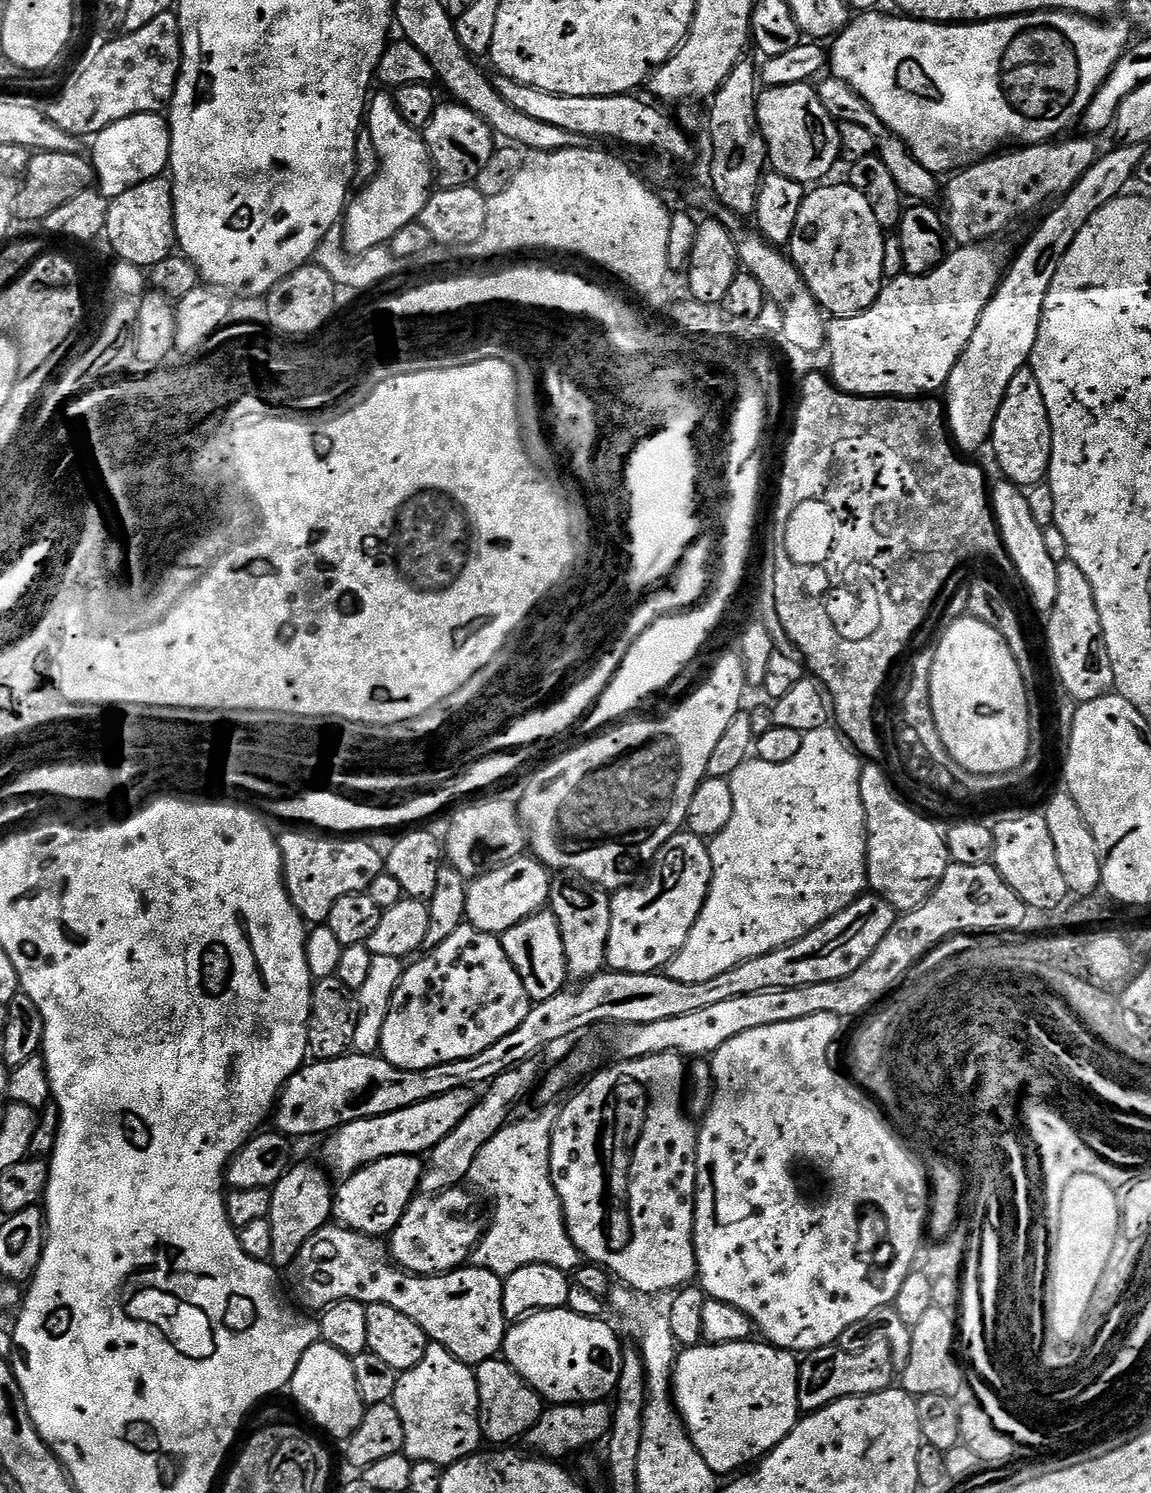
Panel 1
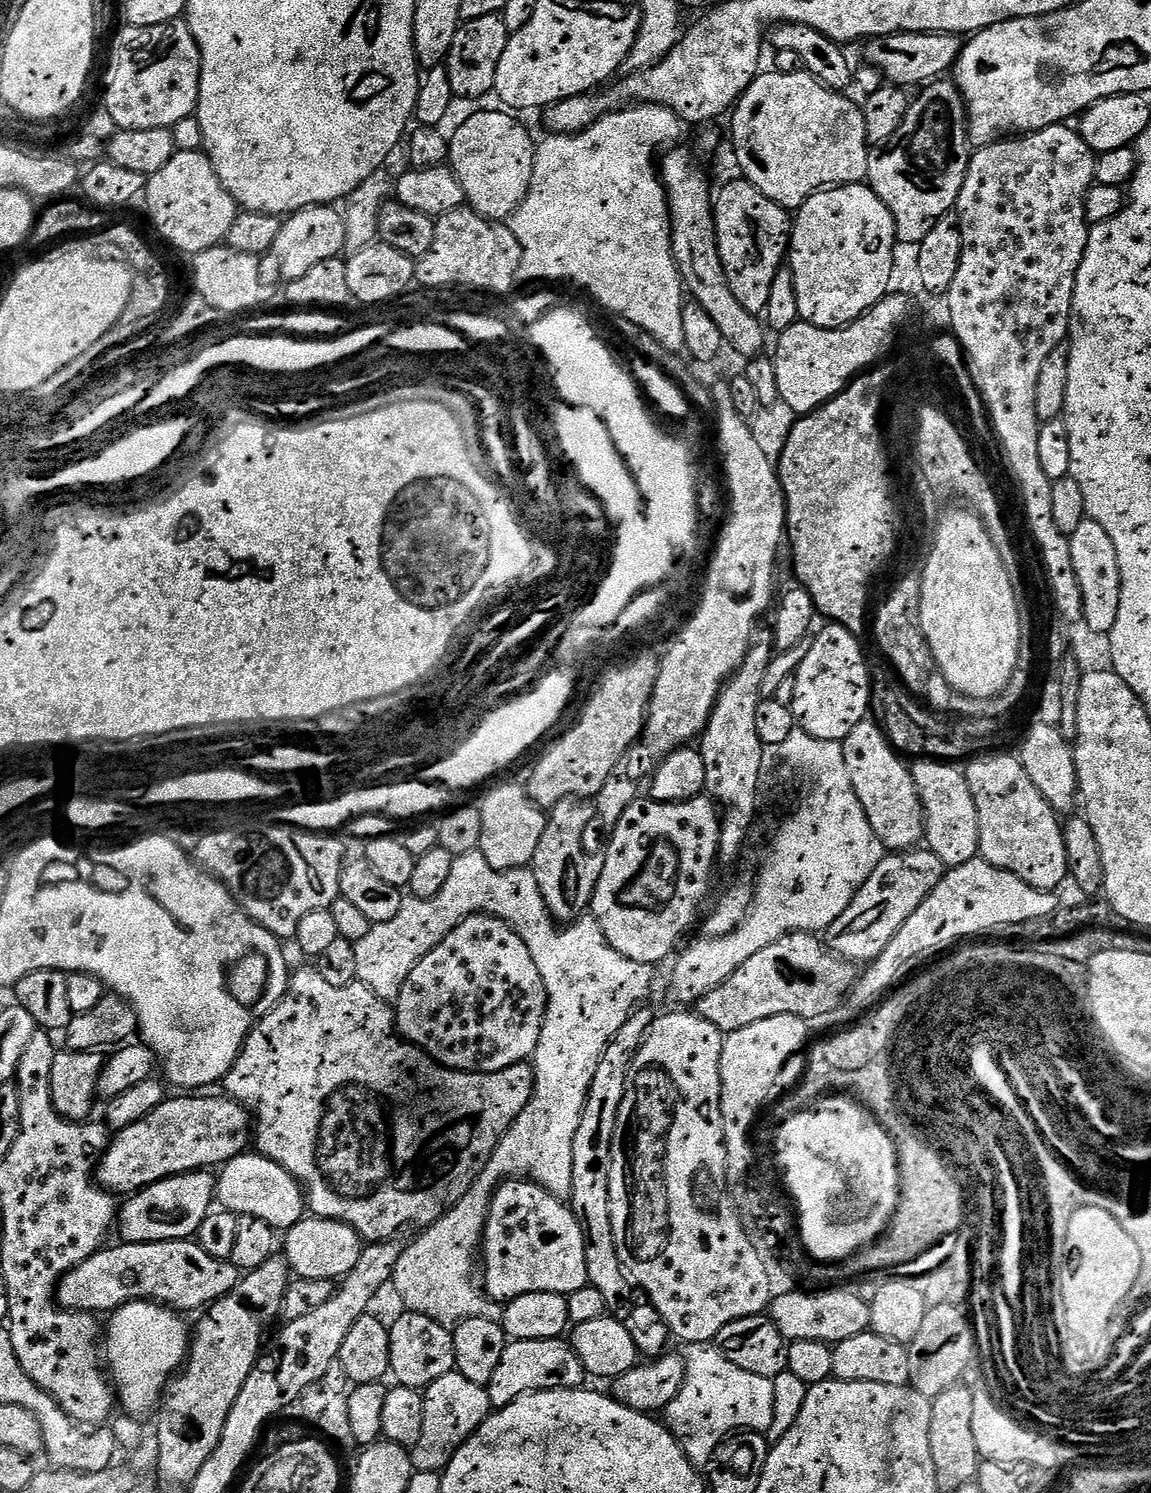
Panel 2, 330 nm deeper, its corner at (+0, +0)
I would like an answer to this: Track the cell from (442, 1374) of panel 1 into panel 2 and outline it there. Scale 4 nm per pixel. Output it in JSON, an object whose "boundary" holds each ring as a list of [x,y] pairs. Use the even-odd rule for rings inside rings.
{"boundary":[[[455,1370],[450,1374],[442,1374],[438,1382],[430,1382],[430,1386],[423,1389],[423,1394],[426,1418],[422,1422],[422,1438],[418,1438],[416,1447],[411,1449],[412,1466],[417,1472],[443,1473],[456,1451],[479,1430],[482,1422],[492,1415],[494,1409],[488,1397],[487,1387],[478,1382],[470,1382],[470,1378],[466,1378],[461,1372]]]}

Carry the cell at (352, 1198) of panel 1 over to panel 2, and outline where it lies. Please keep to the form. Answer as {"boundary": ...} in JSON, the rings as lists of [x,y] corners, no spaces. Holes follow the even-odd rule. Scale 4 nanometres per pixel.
{"boundary":[[[309,1215],[287,1229],[282,1236],[282,1255],[292,1270],[293,1277],[301,1280],[331,1280],[340,1282],[348,1276],[361,1258],[365,1241],[346,1222],[324,1220]]]}

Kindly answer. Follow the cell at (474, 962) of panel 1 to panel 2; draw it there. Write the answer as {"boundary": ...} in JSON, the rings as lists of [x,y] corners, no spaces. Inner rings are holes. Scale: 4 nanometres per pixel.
{"boundary":[[[479,914],[466,918],[454,930],[450,930],[450,934],[446,934],[446,938],[441,944],[434,946],[434,950],[430,950],[430,954],[426,954],[426,958],[418,961],[414,970],[410,970],[410,978],[406,978],[398,998],[394,1001],[396,1027],[399,1035],[407,1043],[415,1044],[423,1052],[427,1052],[432,1059],[437,1060],[439,1064],[452,1068],[455,1072],[501,1072],[515,1064],[531,1061],[536,1054],[538,1038],[542,1034],[542,1022],[547,1009],[546,986],[542,982],[542,974],[538,974],[538,966],[534,966],[534,958],[530,958],[530,950],[526,950],[526,942],[522,942],[519,934],[504,920],[499,920],[496,916]]]}

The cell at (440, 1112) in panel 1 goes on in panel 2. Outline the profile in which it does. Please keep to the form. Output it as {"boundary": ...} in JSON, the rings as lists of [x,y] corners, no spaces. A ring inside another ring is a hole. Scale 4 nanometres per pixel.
{"boundary":[[[259,1154],[239,1156],[219,1169],[216,1200],[223,1211],[262,1218],[262,1222],[277,1230],[292,1228],[306,1216],[306,1197],[300,1181],[278,1162]]]}

